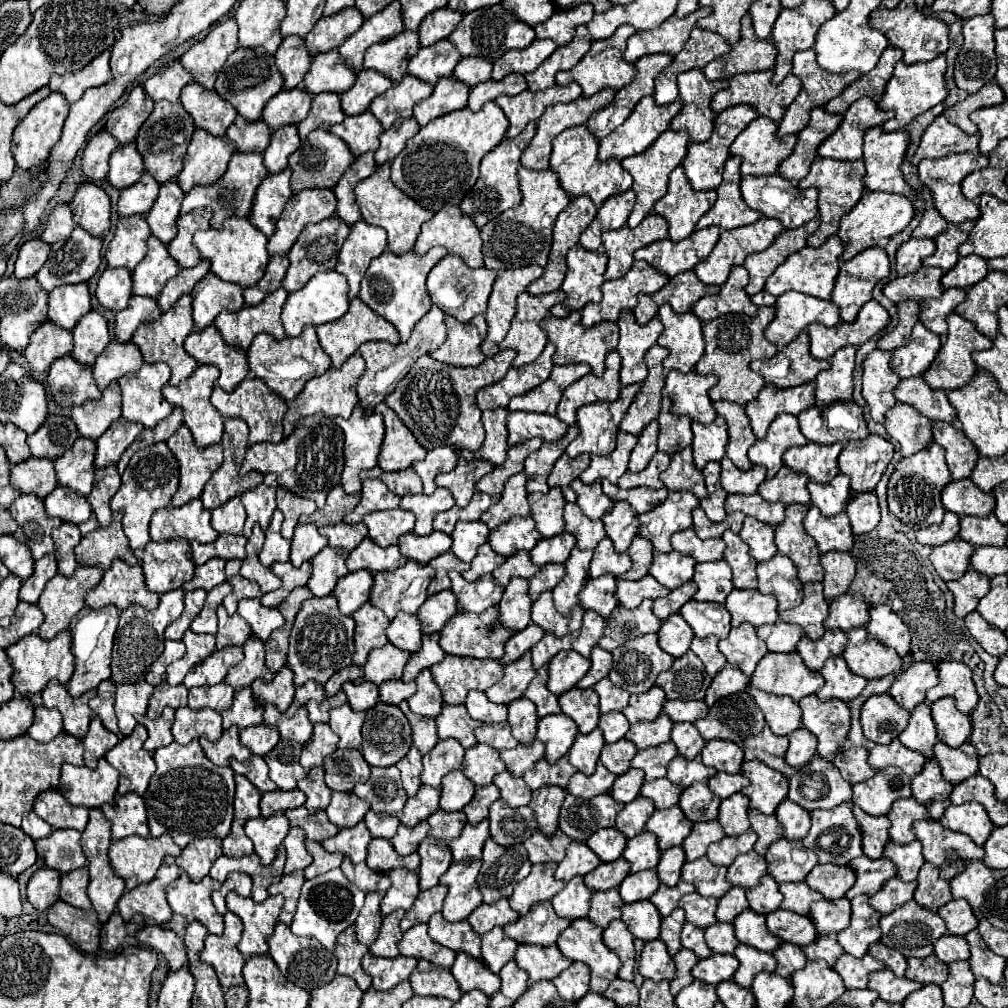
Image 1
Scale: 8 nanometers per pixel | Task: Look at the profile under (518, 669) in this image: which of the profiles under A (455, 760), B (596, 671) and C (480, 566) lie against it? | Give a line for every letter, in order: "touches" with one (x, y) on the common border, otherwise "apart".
A: apart
B: apart
C: apart

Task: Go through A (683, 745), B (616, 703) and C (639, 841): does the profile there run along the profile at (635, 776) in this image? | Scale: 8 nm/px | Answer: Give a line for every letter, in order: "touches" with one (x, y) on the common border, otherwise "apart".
A: apart
B: apart
C: apart

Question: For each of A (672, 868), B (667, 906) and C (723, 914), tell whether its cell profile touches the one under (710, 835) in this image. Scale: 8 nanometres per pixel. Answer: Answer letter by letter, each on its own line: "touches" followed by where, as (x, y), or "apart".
A: touches (684, 852)
B: apart
C: apart

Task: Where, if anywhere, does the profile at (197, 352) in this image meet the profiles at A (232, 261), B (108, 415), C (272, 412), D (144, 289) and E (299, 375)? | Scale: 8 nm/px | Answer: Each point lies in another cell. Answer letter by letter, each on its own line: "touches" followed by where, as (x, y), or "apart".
A: apart
B: apart
C: touches (235, 387)
D: apart
E: touches (248, 363)

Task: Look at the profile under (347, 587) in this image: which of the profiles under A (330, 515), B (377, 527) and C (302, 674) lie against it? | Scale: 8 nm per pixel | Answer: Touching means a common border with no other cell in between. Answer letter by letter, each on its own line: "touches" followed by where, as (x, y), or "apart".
A: apart
B: apart
C: touches (338, 606)

